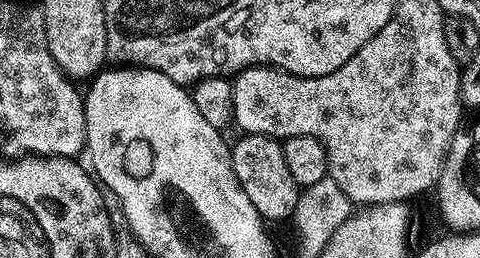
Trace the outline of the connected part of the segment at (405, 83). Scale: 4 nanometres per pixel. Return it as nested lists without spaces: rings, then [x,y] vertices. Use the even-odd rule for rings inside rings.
[[[380,29],[372,41],[365,43],[352,58],[336,73],[328,73],[324,77],[315,79],[305,79],[299,75],[289,75],[287,71],[280,71],[276,67],[260,66],[249,67],[247,71],[240,71],[233,76],[232,82],[234,92],[232,93],[232,103],[234,105],[234,123],[239,132],[248,135],[268,135],[271,139],[283,140],[293,135],[307,135],[316,137],[324,145],[328,165],[330,166],[328,175],[334,179],[336,185],[350,199],[354,205],[373,205],[376,203],[406,203],[414,199],[417,195],[422,195],[426,190],[433,188],[442,176],[442,167],[446,164],[446,153],[450,150],[450,143],[454,139],[454,134],[458,132],[460,124],[463,122],[463,104],[460,102],[458,90],[462,80],[460,65],[456,57],[452,55],[422,55],[422,43],[392,43],[392,29]]]

